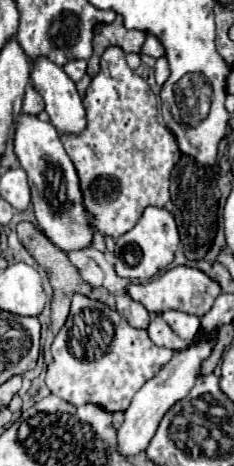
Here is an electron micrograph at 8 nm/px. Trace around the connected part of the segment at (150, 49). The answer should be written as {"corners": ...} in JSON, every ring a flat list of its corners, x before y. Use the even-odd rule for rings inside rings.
{"corners":[[148,34,141,52,153,58,159,58,164,55,164,47,158,38]]}

